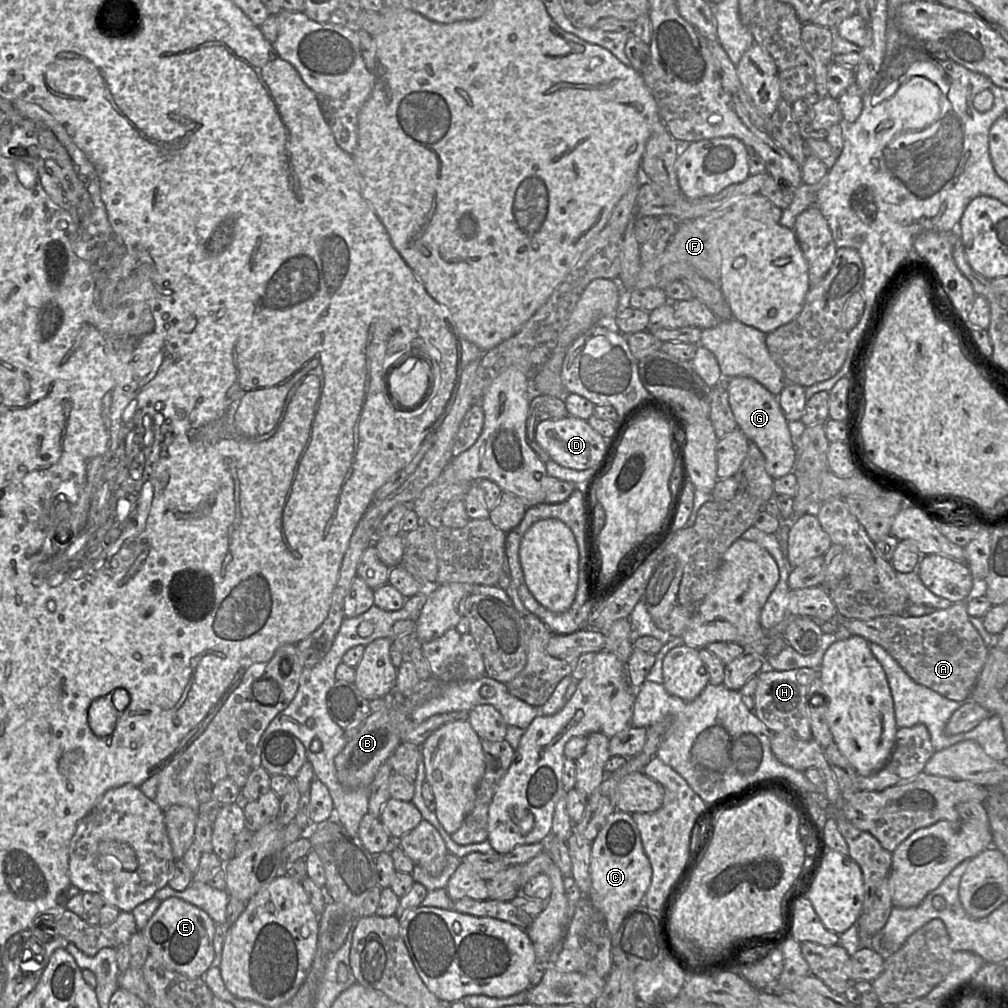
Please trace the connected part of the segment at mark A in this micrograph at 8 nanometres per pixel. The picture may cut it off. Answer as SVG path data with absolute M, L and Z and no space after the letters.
M952 603L944 609L923 616L891 615L871 619L854 619L836 616L829 620L844 626L850 633L860 636L870 643L883 647L918 684L937 692L945 698L963 703L969 698L969 692L979 677L990 653L980 633L970 621L964 603Z

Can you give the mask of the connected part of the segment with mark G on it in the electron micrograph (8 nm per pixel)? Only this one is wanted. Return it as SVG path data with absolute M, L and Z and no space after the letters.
M738 376L726 382L728 400L740 429L762 452L765 468L774 479L793 472L796 462L795 437L805 427L800 421L788 421L780 406L778 395L751 377Z

